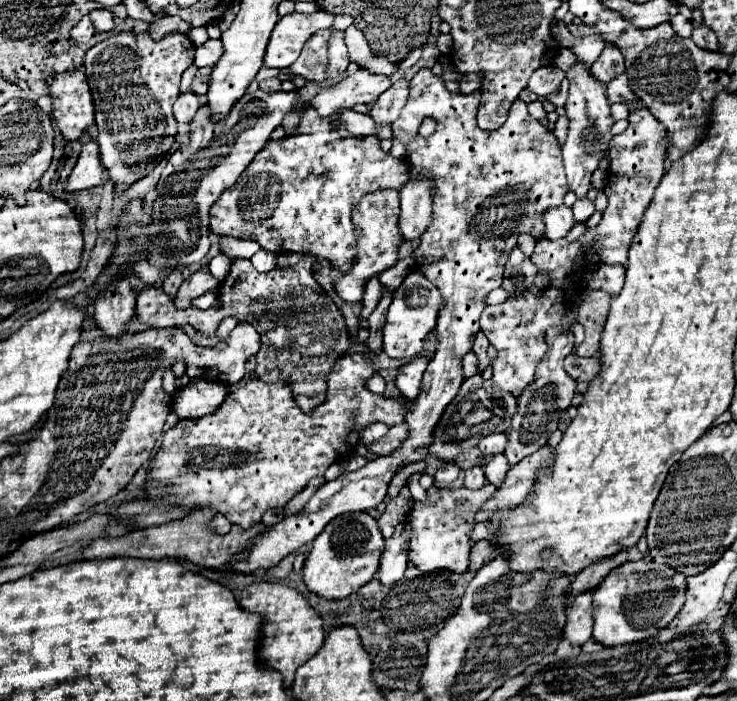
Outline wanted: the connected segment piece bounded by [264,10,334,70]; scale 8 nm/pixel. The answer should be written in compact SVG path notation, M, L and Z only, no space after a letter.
M318 10L314 14L292 12L280 18L270 36L264 66L278 68L278 70L290 68L296 62L296 58L300 56L306 40L314 32L330 28L332 22L334 22L334 14L328 14L324 10Z

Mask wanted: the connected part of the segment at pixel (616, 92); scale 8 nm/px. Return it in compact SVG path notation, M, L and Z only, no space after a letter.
M626 74L616 76L610 84L606 84L606 90L608 90L608 100L610 100L610 104L614 104L614 102L624 102L624 104L628 104L630 100L638 100L638 96L634 96L634 92L632 92L630 86L628 86Z

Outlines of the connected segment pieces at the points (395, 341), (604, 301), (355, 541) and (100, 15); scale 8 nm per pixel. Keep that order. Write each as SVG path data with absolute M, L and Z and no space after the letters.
M418 270L410 272L404 278L404 282L400 284L400 288L394 292L392 304L390 304L388 314L386 314L386 322L384 322L384 328L382 328L382 348L384 348L384 352L390 358L396 358L396 360L414 358L416 354L420 354L422 346L424 346L424 338L436 326L440 302L442 302L442 296L434 288L434 284L430 284L430 280L426 280L426 276L422 276L422 272L418 272Z
M584 290L582 302L578 306L578 322L584 326L586 338L578 346L578 356L596 356L600 348L600 334L604 330L610 312L610 294L604 290Z
M366 512L334 518L312 542L312 550L306 556L302 578L308 592L318 594L326 600L340 600L350 594L356 594L378 572L382 548L384 538L378 530L378 524Z
M94 10L90 12L90 18L98 32L112 32L114 30L114 16L108 10Z

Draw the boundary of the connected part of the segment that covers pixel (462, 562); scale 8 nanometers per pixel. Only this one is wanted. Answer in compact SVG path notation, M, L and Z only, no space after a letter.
M486 484L480 490L468 490L468 488L438 488L432 486L428 490L426 502L414 502L412 512L408 516L410 524L410 562L422 572L422 574L434 574L434 572L466 572L468 568L468 556L470 556L470 540L468 534L474 528L474 514L482 508L482 504L496 492L496 486Z

